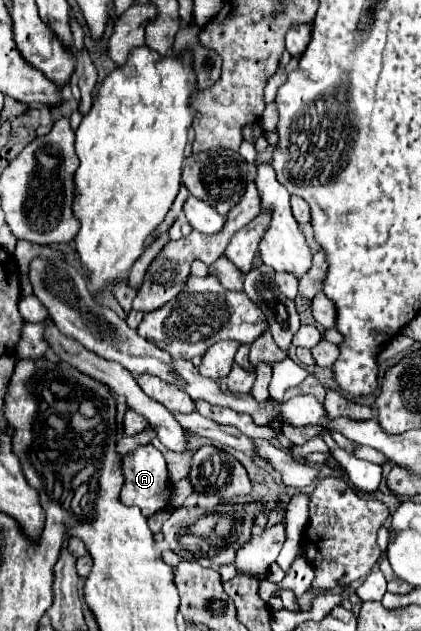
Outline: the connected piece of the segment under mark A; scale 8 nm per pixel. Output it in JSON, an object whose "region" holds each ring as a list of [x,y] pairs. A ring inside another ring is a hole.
{"region":[[[152,444],[124,454],[122,470],[124,470],[124,488],[120,492],[120,500],[126,506],[138,506],[146,518],[170,506],[172,482],[170,482],[168,466],[166,466],[164,456]]]}

